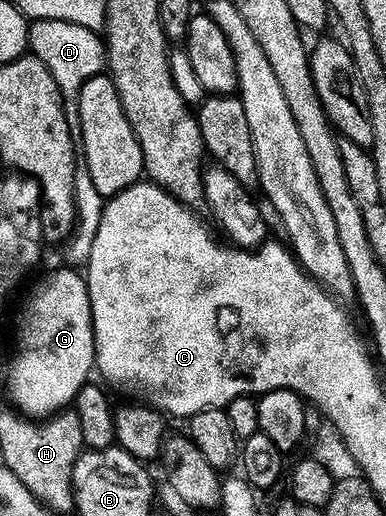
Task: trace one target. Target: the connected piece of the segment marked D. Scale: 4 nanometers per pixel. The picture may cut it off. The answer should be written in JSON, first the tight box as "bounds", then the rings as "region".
{"bounds":[27,19,107,131],"region":[[[35,19],[27,27],[27,44],[30,52],[37,59],[41,59],[45,67],[49,67],[63,100],[65,119],[72,131],[78,130],[81,123],[79,114],[81,87],[85,87],[90,77],[100,76],[107,63],[104,38],[89,27],[79,26],[65,19]]]}

